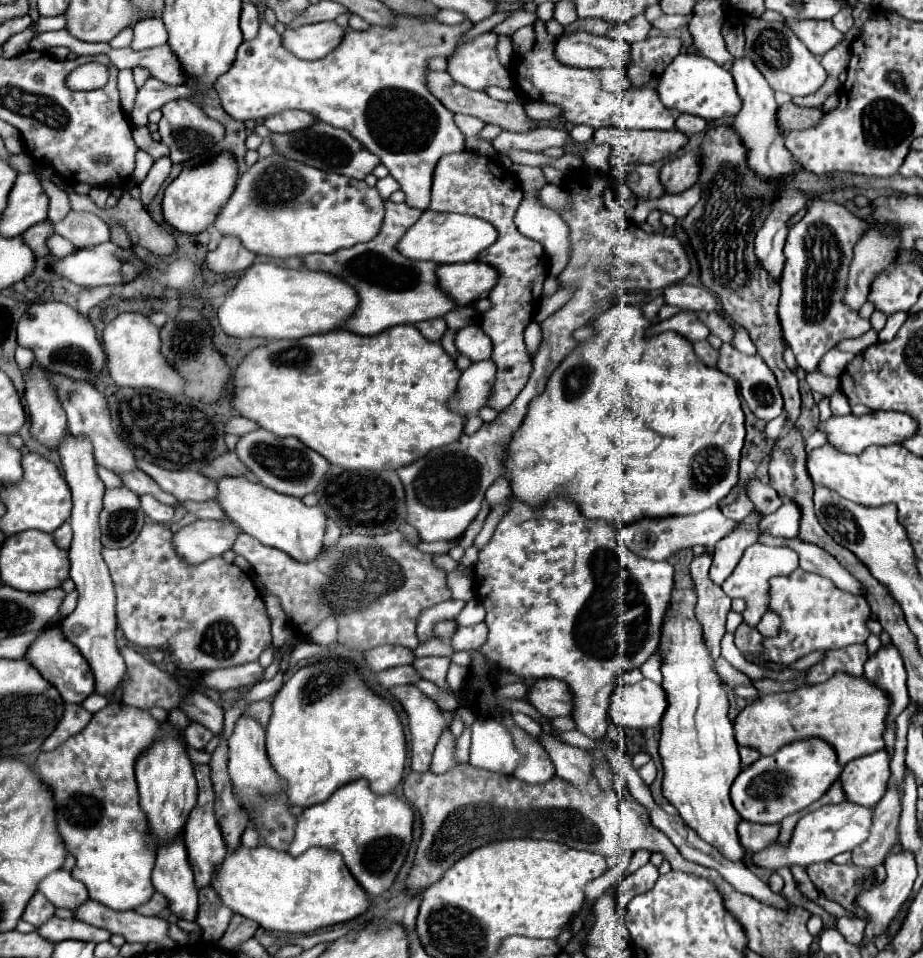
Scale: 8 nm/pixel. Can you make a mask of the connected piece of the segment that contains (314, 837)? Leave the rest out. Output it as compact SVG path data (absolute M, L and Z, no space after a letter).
M353 780L345 786L341 786L325 802L305 808L303 814L297 816L295 836L293 836L293 842L287 852L291 856L299 856L301 852L305 852L311 846L335 850L343 856L345 866L349 868L353 878L359 882L359 886L369 896L379 896L391 888L391 884L393 884L393 880L407 856L407 850L411 846L411 832L413 832L413 812L403 800L399 800L395 794L383 794L383 796L373 794L367 780Z

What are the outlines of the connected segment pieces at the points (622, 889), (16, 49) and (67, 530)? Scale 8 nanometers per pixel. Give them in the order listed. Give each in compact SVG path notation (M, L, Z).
M645 864L643 868L639 868L631 876L627 876L617 888L617 896L615 896L617 914L623 916L625 910L627 910L627 904L631 902L631 898L635 898L643 892L649 892L655 886L657 878L659 878L659 872L653 864Z
M29 26L29 28L27 28L25 32L21 32L21 34L11 36L11 38L3 44L3 58L15 57L17 54L25 52L25 50L29 48L29 42L31 42L33 36L35 36L33 26Z
M65 522L65 524L61 524L55 532L53 532L53 536L55 536L55 544L59 546L59 548L69 548L69 544L71 544L71 526L69 526L69 522Z

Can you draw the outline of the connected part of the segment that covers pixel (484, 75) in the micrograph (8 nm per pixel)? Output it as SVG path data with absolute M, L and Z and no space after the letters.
M483 32L459 44L449 58L447 72L455 82L471 90L483 90L487 86L511 89L513 86L510 72L507 72L497 56L495 32Z

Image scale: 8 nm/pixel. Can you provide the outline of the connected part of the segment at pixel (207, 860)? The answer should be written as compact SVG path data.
M195 764L193 768L195 768L195 778L199 782L199 800L197 800L197 806L193 808L189 820L187 820L183 838L185 838L185 846L187 846L187 860L189 860L189 866L195 874L195 884L197 884L197 888L203 888L203 886L209 886L213 872L215 872L215 866L227 856L227 846L225 846L219 822L215 818L215 792L213 792L213 784L209 778L209 774L211 774L209 766Z

